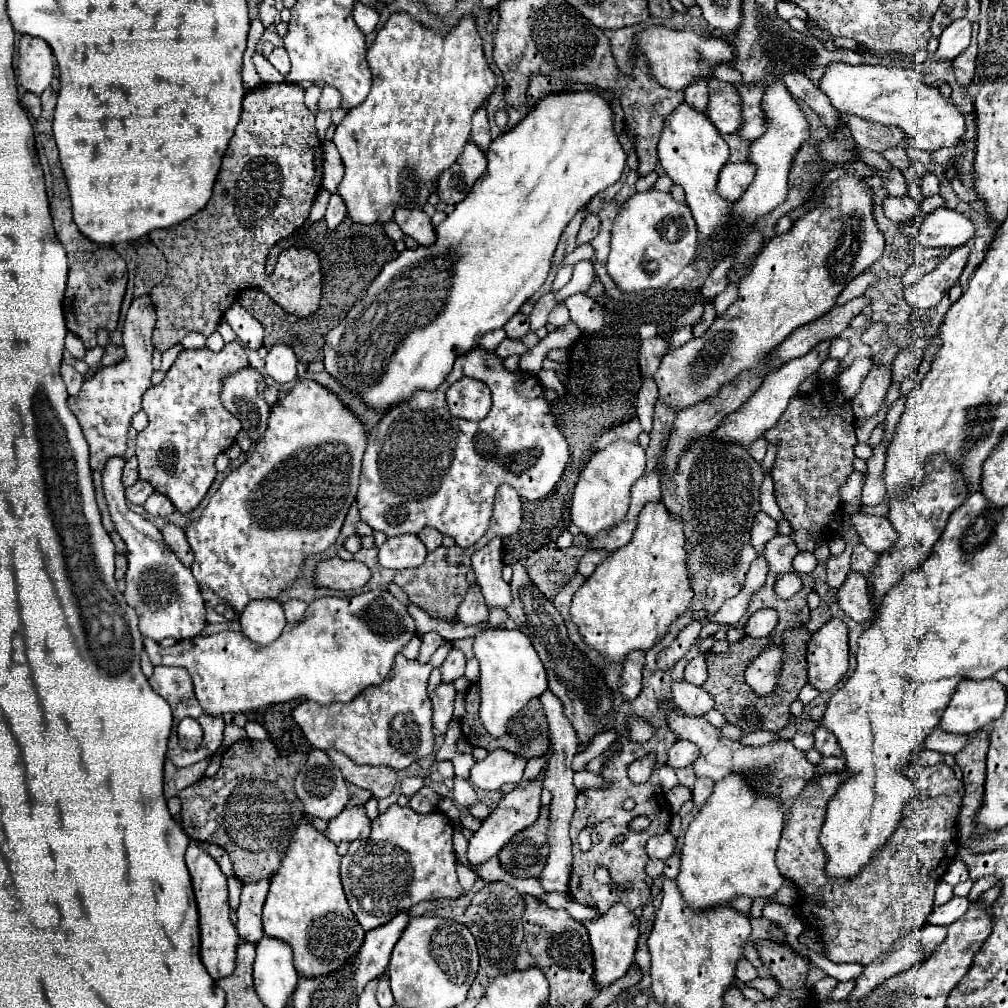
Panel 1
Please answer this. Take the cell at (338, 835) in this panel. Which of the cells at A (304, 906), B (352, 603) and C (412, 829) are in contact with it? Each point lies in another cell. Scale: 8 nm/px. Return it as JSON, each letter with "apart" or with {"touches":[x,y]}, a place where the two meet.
{"A":{"touches":[329,839]},"B":"apart","C":{"touches":[366,838]}}

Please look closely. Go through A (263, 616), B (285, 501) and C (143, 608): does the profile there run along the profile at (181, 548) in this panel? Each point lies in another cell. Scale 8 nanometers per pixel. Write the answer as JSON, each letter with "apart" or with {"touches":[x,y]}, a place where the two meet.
{"A":"apart","B":{"touches":[190,547]},"C":{"touches":[172,550]}}

